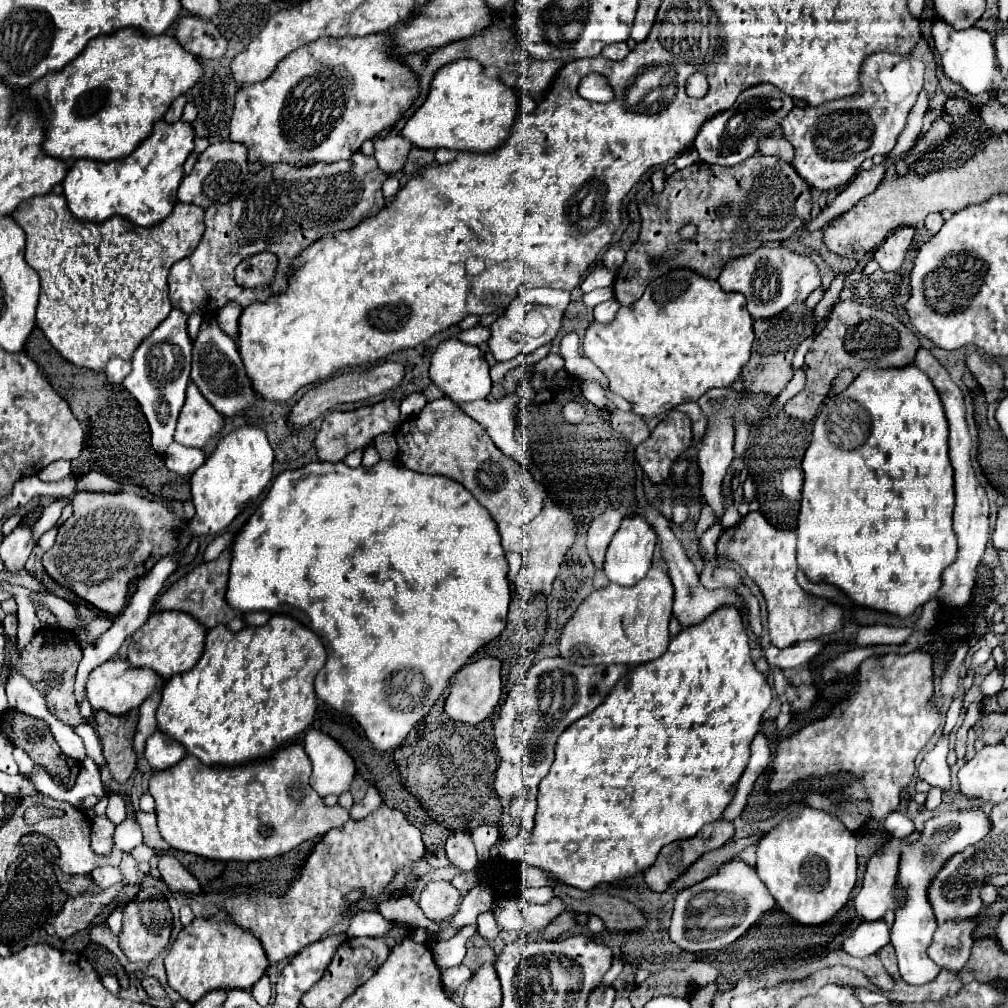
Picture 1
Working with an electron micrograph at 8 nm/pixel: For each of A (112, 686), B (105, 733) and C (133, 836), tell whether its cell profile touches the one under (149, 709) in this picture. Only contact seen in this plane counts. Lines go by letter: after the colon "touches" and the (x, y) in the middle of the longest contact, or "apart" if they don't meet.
A: touches (147, 696)
B: touches (135, 732)
C: apart

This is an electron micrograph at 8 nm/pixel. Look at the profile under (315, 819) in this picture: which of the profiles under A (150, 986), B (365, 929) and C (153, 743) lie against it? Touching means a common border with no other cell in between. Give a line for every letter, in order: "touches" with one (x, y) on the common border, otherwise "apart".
A: apart
B: apart
C: touches (171, 766)

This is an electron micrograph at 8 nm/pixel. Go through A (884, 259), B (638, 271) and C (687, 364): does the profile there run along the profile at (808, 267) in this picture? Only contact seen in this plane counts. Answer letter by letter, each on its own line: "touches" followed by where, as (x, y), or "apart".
A: apart
B: touches (745, 255)
C: touches (736, 291)

